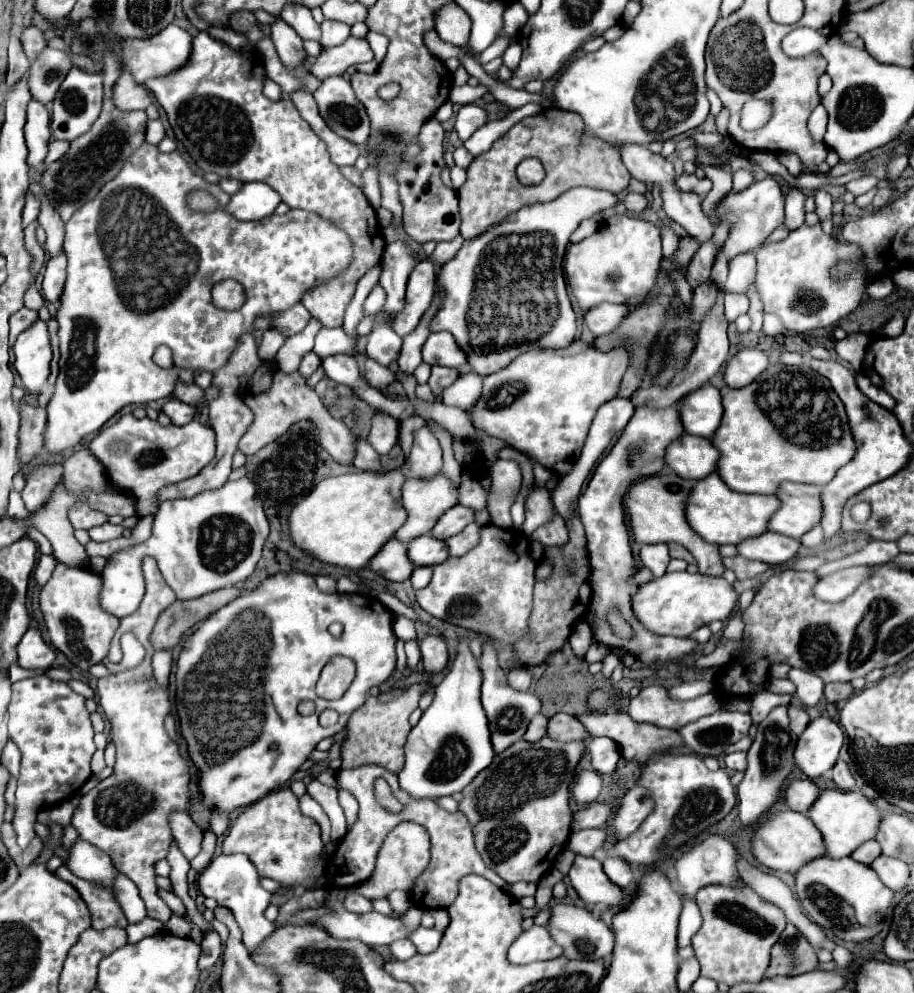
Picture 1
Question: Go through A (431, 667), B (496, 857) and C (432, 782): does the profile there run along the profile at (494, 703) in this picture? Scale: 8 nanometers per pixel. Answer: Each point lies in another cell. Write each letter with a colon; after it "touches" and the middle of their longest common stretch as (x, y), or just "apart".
A: apart
B: touches (510, 745)
C: touches (484, 709)

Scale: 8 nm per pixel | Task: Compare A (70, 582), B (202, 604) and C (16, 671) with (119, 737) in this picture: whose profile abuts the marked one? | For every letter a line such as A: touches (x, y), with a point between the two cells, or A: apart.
A: touches (111, 638)
B: touches (154, 625)
C: apart

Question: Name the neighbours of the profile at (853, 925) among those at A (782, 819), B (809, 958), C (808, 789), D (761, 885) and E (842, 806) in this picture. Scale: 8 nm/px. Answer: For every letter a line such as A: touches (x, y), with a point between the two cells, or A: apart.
A: touches (808, 861)
B: apart
C: apart
D: touches (806, 915)
E: touches (836, 858)

